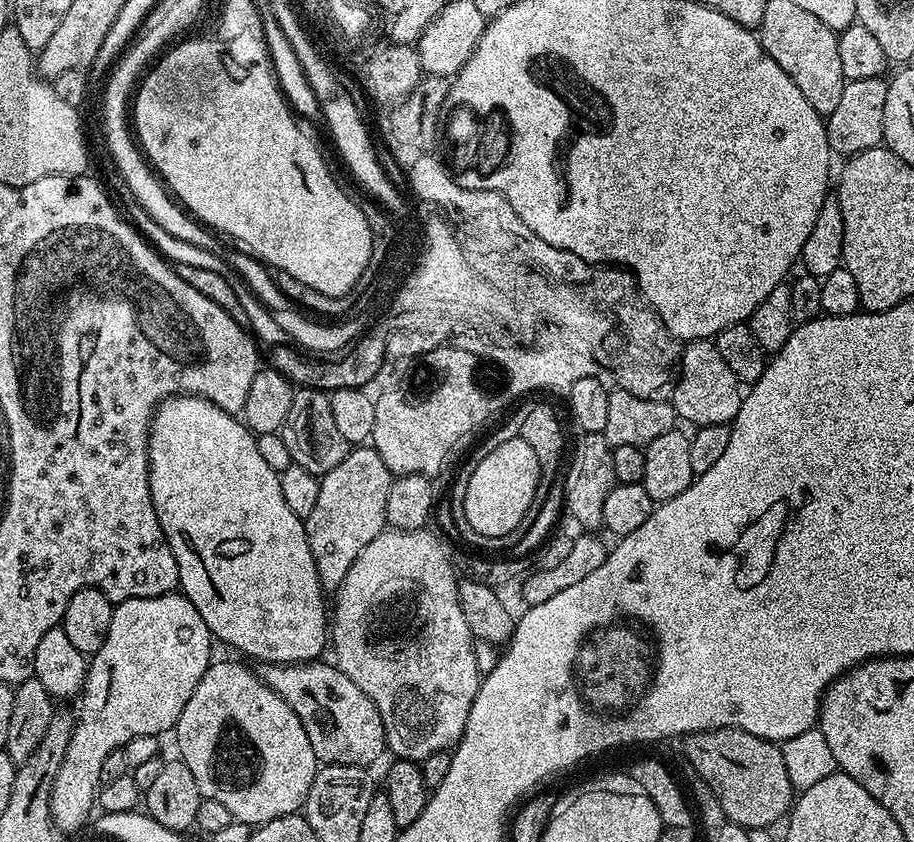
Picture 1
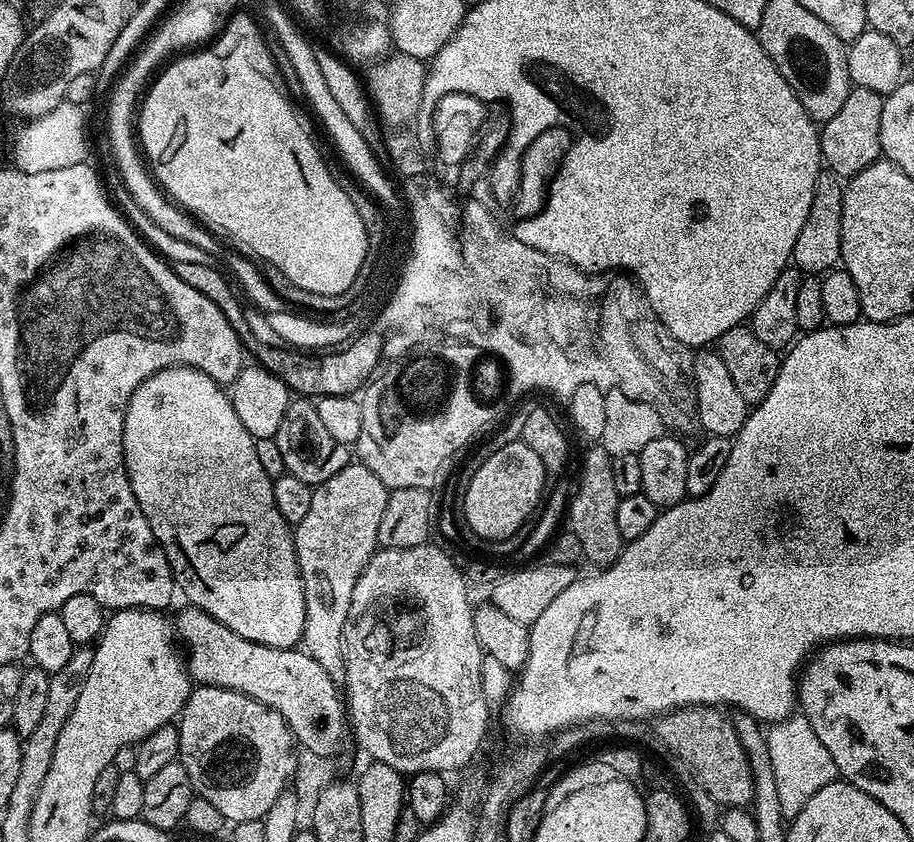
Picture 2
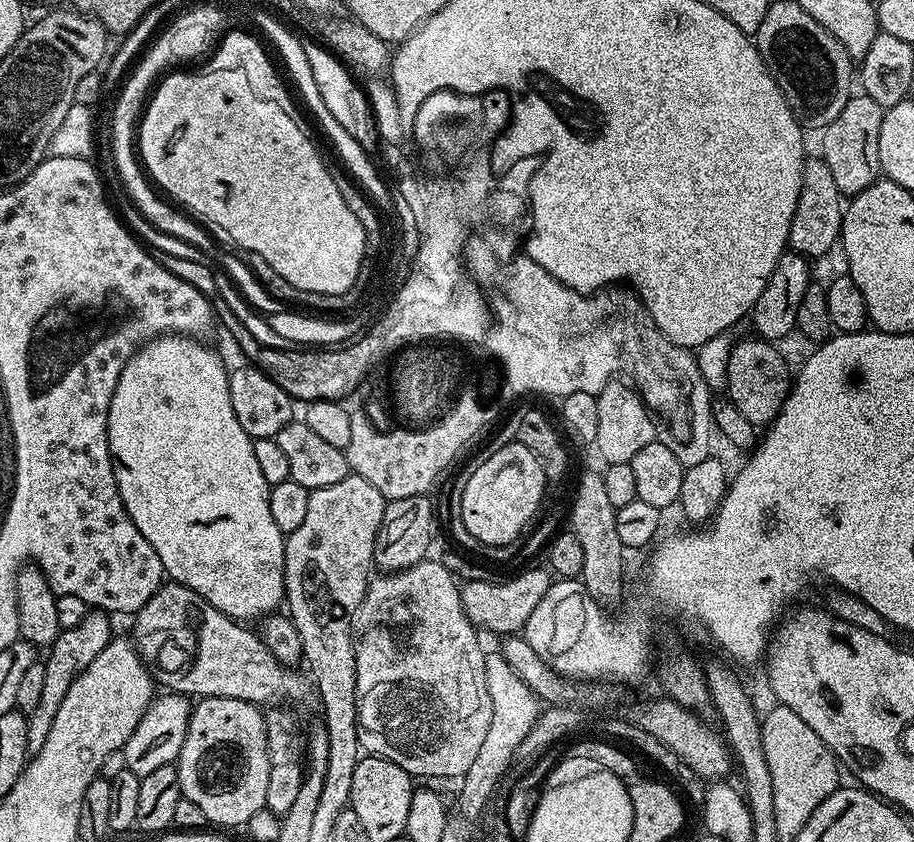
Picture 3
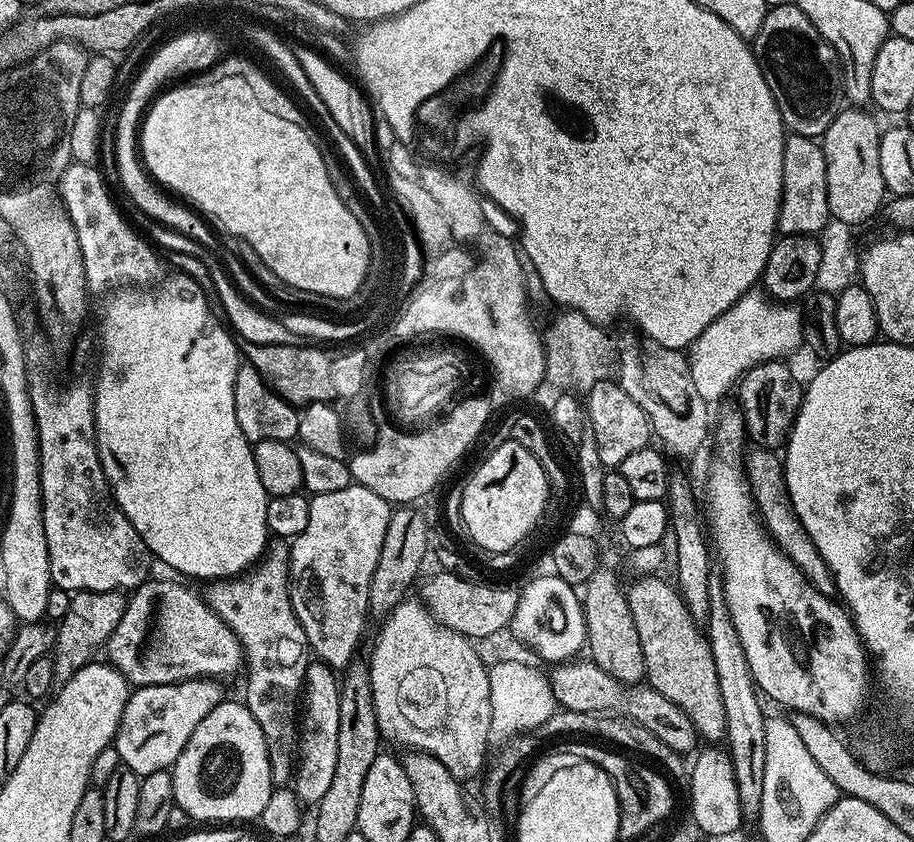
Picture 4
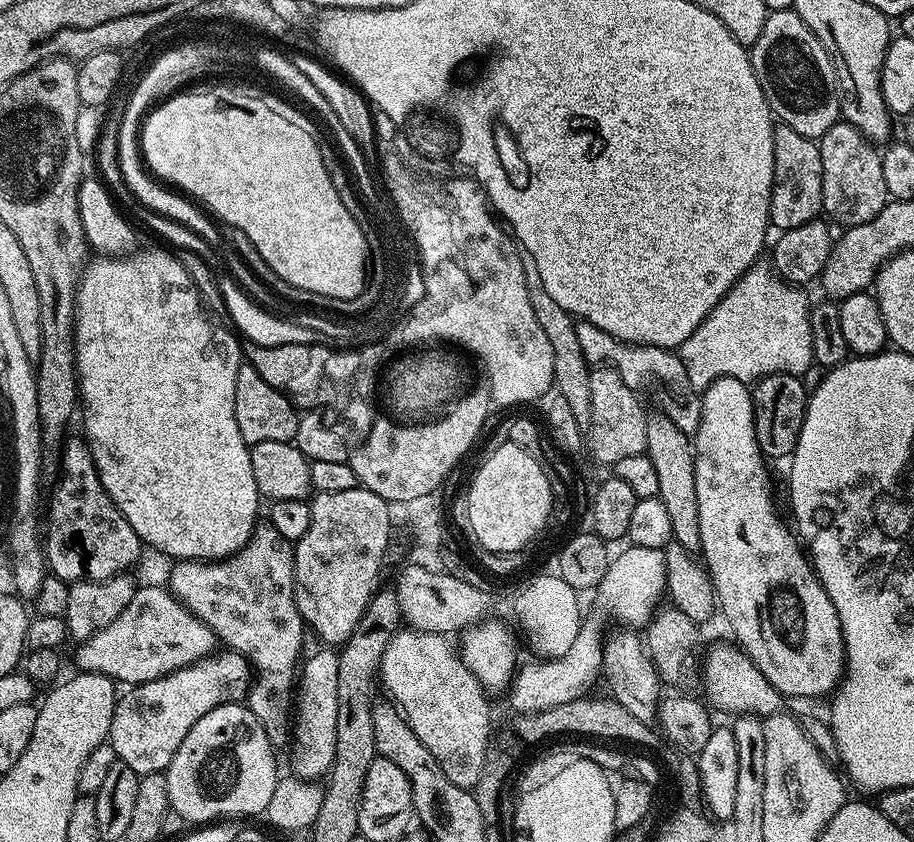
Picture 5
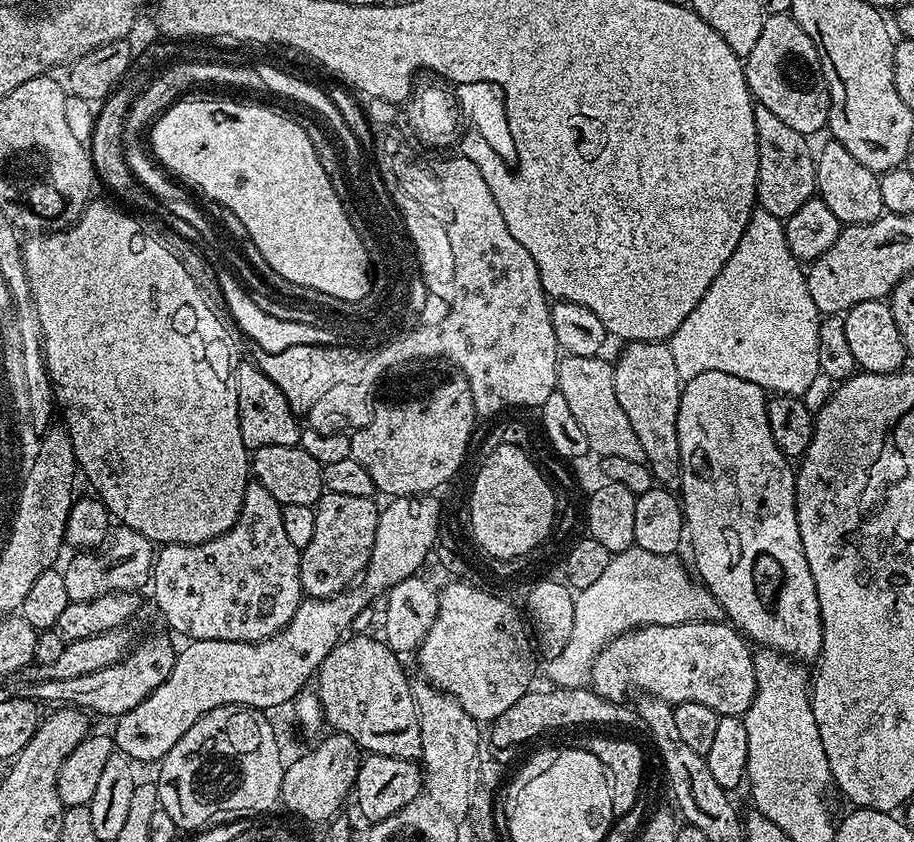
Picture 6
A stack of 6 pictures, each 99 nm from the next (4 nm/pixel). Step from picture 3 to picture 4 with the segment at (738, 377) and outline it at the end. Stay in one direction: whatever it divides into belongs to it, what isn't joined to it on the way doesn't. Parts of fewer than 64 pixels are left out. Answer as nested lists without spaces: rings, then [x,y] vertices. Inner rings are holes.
[[[783,359],[768,360],[744,373],[738,385],[738,399],[743,416],[743,431],[756,446],[780,450],[785,447],[792,424],[804,400],[802,380],[784,365]]]

